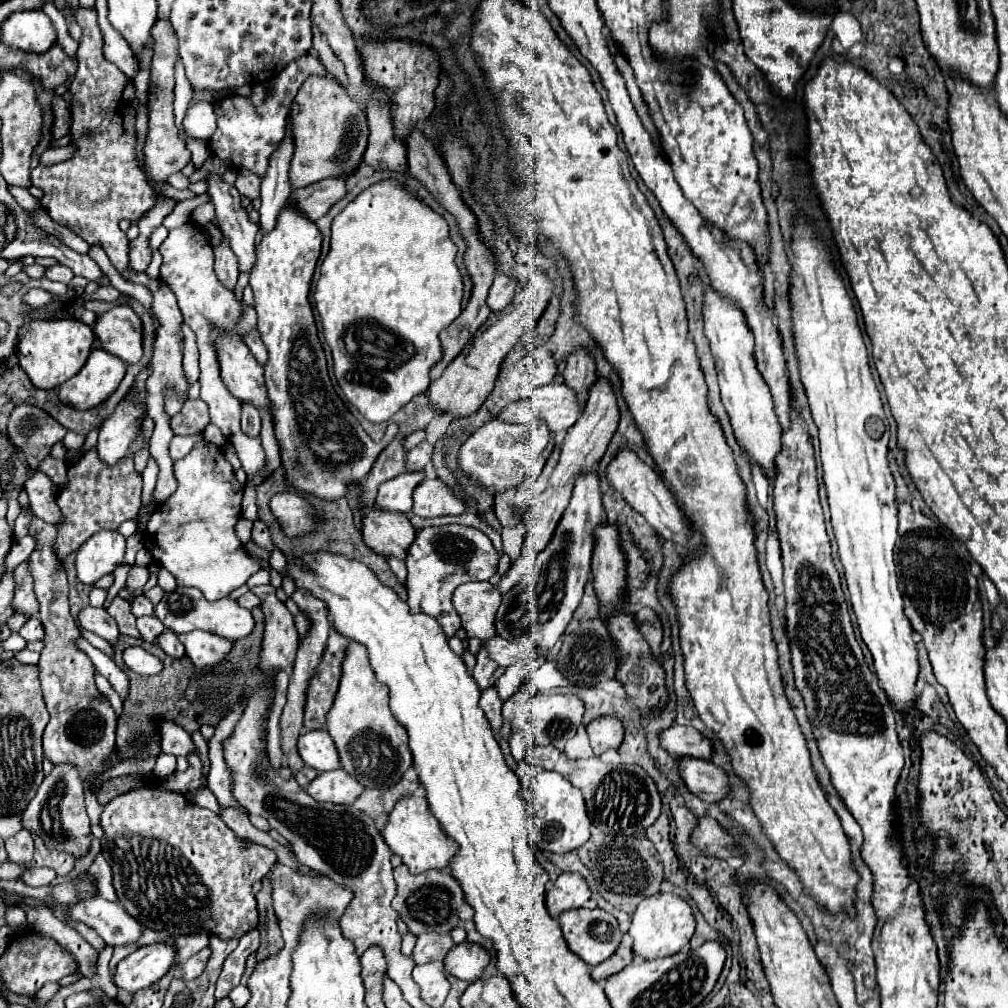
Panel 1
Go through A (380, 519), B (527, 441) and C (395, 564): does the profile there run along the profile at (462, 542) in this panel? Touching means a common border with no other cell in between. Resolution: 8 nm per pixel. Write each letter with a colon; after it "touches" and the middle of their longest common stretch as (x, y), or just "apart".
A: touches (409, 545)
B: apart
C: touches (406, 571)

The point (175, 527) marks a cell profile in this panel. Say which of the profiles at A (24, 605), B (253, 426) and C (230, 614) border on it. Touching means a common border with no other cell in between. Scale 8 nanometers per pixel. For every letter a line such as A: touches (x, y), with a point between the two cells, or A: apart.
A: apart
B: apart
C: touches (202, 592)

